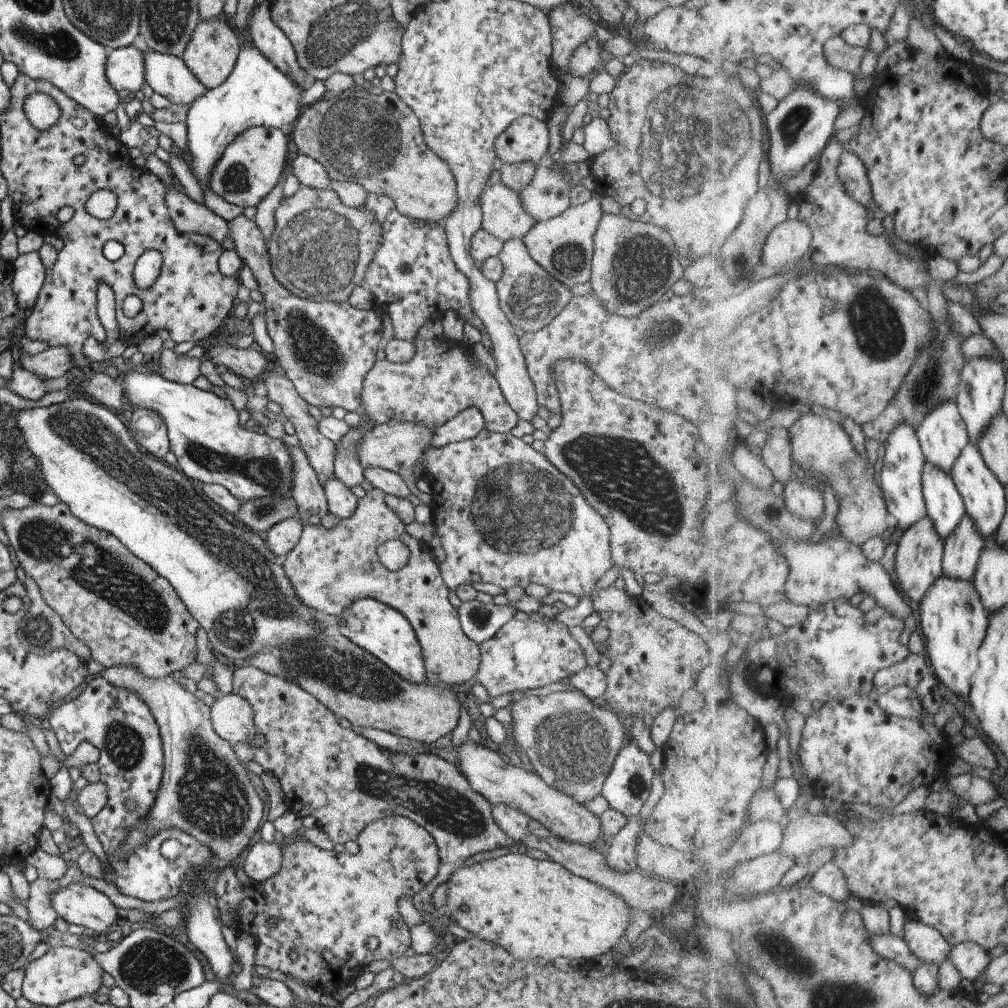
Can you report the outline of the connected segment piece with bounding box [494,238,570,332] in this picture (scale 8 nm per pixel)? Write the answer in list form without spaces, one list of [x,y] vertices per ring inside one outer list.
[[[511,238],[503,243],[503,248],[496,256],[502,266],[501,278],[495,283],[499,308],[508,318],[509,324],[525,328],[525,332],[537,332],[541,324],[549,324],[570,299],[570,288],[565,288],[552,279],[545,270],[535,264],[520,238]]]

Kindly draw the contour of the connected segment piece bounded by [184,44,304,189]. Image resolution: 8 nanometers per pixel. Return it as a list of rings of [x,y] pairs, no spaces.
[[[253,44],[241,45],[229,76],[219,86],[207,89],[205,94],[188,104],[184,122],[186,151],[189,153],[189,168],[200,188],[208,186],[213,166],[225,146],[241,132],[251,127],[280,129],[292,126],[303,109],[299,103],[303,90],[279,72],[267,58],[263,58]]]

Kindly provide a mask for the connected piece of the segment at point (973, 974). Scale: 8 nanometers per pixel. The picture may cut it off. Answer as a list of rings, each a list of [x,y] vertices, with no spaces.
[[[975,941],[957,944],[952,948],[949,959],[956,964],[957,970],[966,981],[976,981],[987,970],[987,966],[993,962],[989,950]]]

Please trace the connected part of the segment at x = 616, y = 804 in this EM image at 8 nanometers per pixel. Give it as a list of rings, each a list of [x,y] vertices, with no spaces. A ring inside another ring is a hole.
[[[634,743],[625,745],[625,748],[620,748],[609,774],[603,781],[600,795],[607,801],[611,809],[623,814],[626,818],[638,814],[639,808],[647,800],[649,792],[651,792],[653,771],[649,756],[649,754],[641,752]]]

